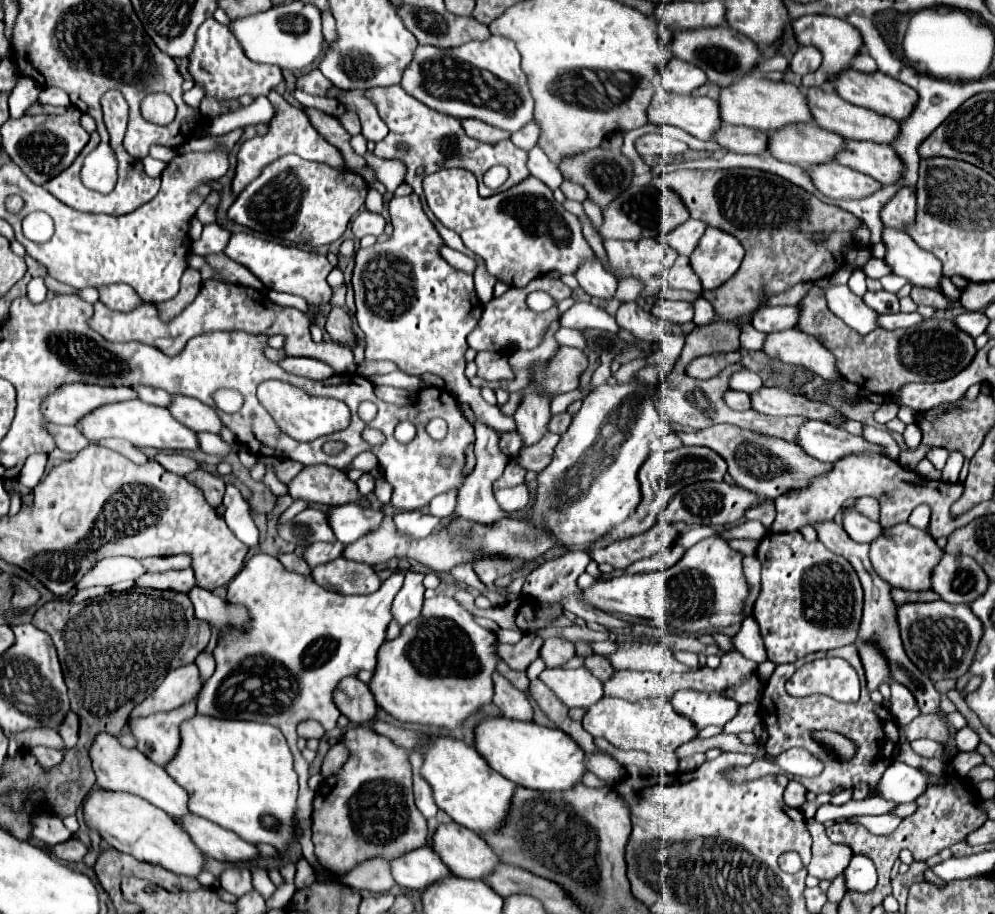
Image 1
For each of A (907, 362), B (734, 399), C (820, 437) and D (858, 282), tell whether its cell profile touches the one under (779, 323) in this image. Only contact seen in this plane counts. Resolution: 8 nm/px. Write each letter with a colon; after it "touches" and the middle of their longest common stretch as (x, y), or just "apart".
A: touches (797, 315)
B: apart
C: apart
D: apart

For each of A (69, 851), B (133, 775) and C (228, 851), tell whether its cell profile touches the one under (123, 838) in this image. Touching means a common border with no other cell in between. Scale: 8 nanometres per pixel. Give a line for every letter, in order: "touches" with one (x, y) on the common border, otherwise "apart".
A: apart
B: touches (142, 799)
C: touches (192, 839)

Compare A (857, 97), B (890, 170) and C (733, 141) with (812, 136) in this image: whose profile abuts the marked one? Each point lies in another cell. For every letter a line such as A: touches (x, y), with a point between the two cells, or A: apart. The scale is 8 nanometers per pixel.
A: apart
B: touches (841, 150)
C: touches (768, 142)

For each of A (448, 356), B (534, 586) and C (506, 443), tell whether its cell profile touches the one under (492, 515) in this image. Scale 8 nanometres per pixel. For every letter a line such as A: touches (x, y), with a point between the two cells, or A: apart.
A: touches (486, 422)
B: apart
C: touches (500, 447)

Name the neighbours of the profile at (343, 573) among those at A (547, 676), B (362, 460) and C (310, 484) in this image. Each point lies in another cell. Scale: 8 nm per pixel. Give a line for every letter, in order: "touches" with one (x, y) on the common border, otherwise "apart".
A: apart
B: apart
C: apart

